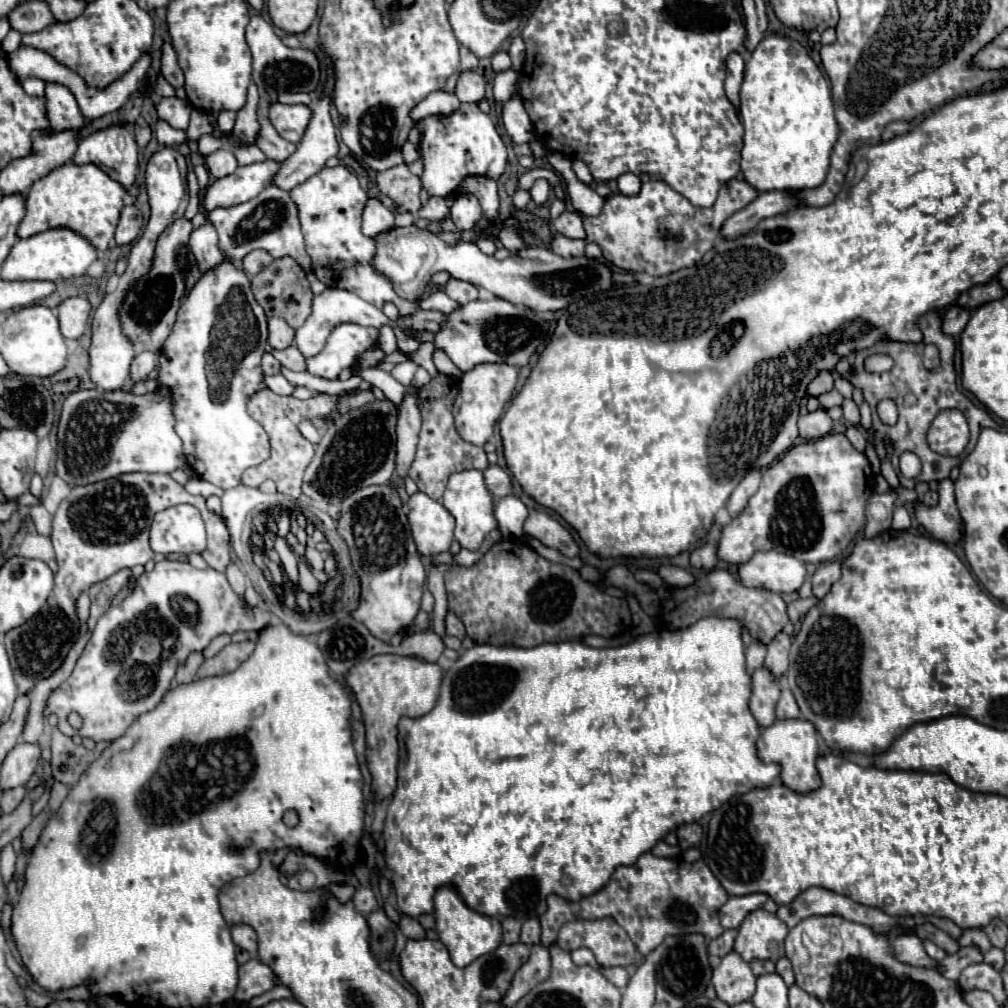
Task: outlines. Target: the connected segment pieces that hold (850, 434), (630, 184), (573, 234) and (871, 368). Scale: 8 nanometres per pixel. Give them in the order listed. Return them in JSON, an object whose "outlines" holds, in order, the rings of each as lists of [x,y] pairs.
{"outlines":[[[[850,426],[850,428],[846,430],[846,438],[852,442],[852,446],[854,446],[858,452],[864,452],[864,450],[866,450],[868,440],[866,440],[866,434],[864,434],[860,428]]],[[[626,172],[626,174],[620,174],[618,176],[618,190],[624,194],[624,196],[634,196],[636,192],[640,192],[640,178],[632,172]]],[[[562,212],[554,222],[554,230],[560,232],[562,236],[584,240],[584,226],[582,226],[582,216],[578,212]]],[[[875,354],[869,356],[865,360],[864,365],[868,373],[884,372],[890,370],[894,366],[894,361],[888,355]]]]}

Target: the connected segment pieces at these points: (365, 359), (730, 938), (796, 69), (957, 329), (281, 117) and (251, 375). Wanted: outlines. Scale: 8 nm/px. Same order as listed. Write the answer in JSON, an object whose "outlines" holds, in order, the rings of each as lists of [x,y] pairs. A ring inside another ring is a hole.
{"outlines":[[[[372,348],[362,354],[362,358],[358,360],[358,366],[360,368],[376,368],[384,358],[386,358],[386,354],[380,348]]],[[[726,930],[722,936],[710,940],[710,942],[708,942],[708,952],[710,952],[712,956],[718,956],[718,958],[726,956],[726,954],[732,950],[732,946],[734,946],[736,934],[738,934],[736,930]]],[[[776,34],[766,36],[750,54],[744,70],[744,82],[740,90],[740,116],[744,124],[742,146],[742,174],[758,192],[772,190],[806,190],[824,182],[830,168],[830,152],[838,138],[838,124],[834,118],[832,94],[822,72],[808,56],[806,48],[790,38]]],[[[954,304],[954,306],[950,306],[950,308],[946,310],[942,328],[944,328],[944,332],[946,332],[946,334],[950,334],[950,336],[954,336],[954,338],[956,338],[956,336],[964,330],[964,326],[966,326],[968,318],[970,318],[970,312]]],[[[272,104],[270,106],[270,122],[276,128],[276,132],[288,140],[288,142],[298,142],[306,130],[306,124],[310,120],[310,108],[304,104],[298,106],[288,106],[288,104]]],[[[224,260],[218,268],[206,272],[198,280],[198,284],[186,294],[176,324],[158,354],[158,388],[168,388],[172,392],[176,434],[184,444],[184,456],[202,480],[224,490],[238,486],[242,472],[250,466],[264,462],[270,454],[270,444],[264,428],[256,420],[252,420],[246,410],[252,394],[266,386],[260,368],[266,342],[266,316],[252,296],[246,272],[242,268],[236,268],[234,262]]]]}

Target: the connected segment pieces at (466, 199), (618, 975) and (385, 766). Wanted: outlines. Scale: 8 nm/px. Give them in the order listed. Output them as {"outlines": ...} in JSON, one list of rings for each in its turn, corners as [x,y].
{"outlines":[[[[458,194],[450,214],[458,230],[472,230],[480,222],[480,202],[472,194]]],[[[606,968],[606,970],[602,970],[602,974],[618,988],[624,988],[628,984],[628,978],[630,978],[626,968]]],[[[396,654],[372,656],[372,660],[356,664],[346,676],[346,684],[356,694],[356,702],[362,710],[362,720],[366,726],[366,764],[372,776],[370,796],[374,802],[386,800],[396,788],[396,766],[398,766],[398,740],[396,724],[402,716],[418,718],[432,710],[438,688],[442,682],[442,672],[438,664],[426,664],[418,658],[402,658]]]]}

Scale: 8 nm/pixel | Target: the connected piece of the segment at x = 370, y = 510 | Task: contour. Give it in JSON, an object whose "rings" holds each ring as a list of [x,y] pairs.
{"rings":[[[374,484],[372,488],[360,488],[360,492],[344,498],[336,528],[348,544],[352,566],[362,588],[360,604],[352,612],[352,618],[366,624],[376,638],[388,642],[414,620],[426,580],[426,572],[410,536],[408,520],[396,488],[388,484]]]}

